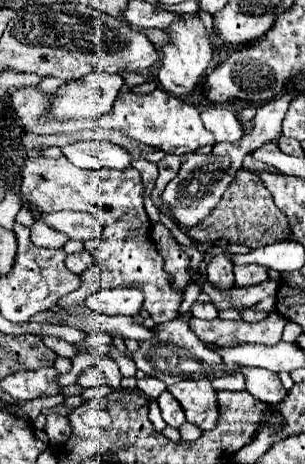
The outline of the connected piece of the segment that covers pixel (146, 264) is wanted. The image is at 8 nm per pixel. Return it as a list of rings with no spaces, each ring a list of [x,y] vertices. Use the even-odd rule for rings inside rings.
[[[34,157],[26,159],[22,167],[22,187],[20,195],[28,205],[34,205],[36,213],[54,213],[62,209],[92,213],[102,219],[102,235],[86,243],[86,251],[92,253],[94,261],[80,279],[82,285],[64,295],[58,301],[58,307],[84,307],[88,295],[102,289],[118,287],[140,287],[146,297],[148,313],[154,317],[154,323],[164,323],[176,319],[180,309],[180,295],[174,289],[172,277],[164,271],[164,259],[150,243],[150,219],[146,219],[142,203],[142,177],[134,167],[114,171],[114,169],[80,169],[70,165],[66,157],[44,159]],[[146,223],[146,239],[144,239]],[[148,241],[148,243],[146,243]]]

